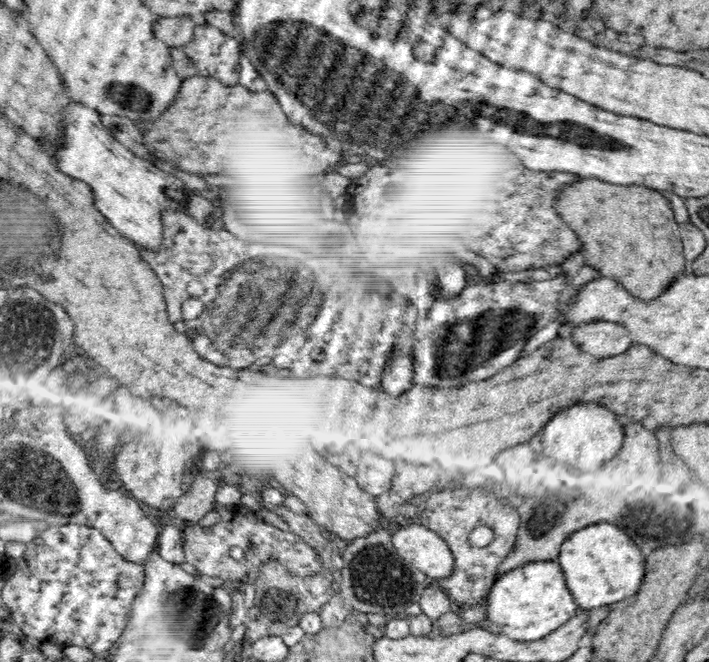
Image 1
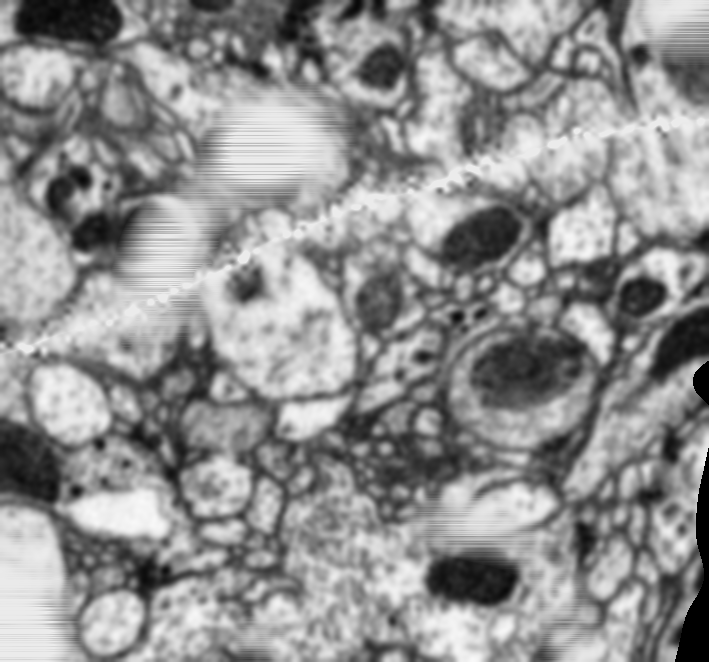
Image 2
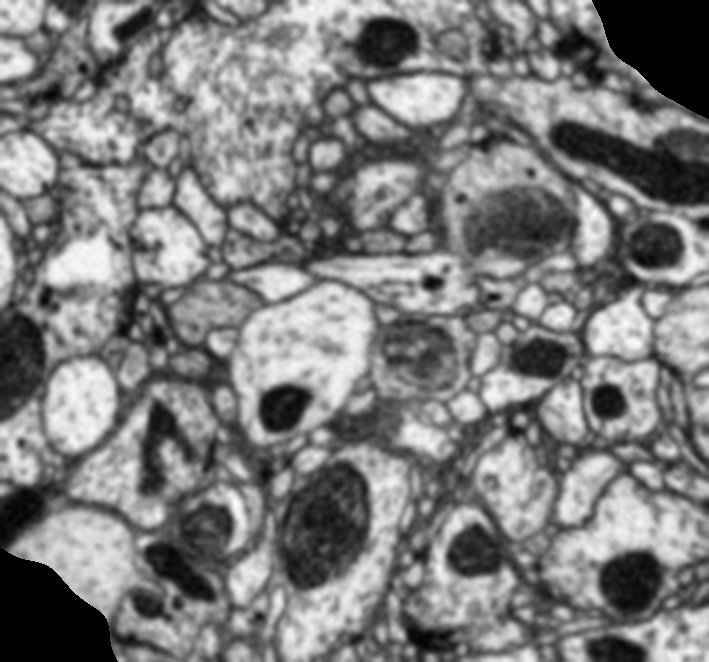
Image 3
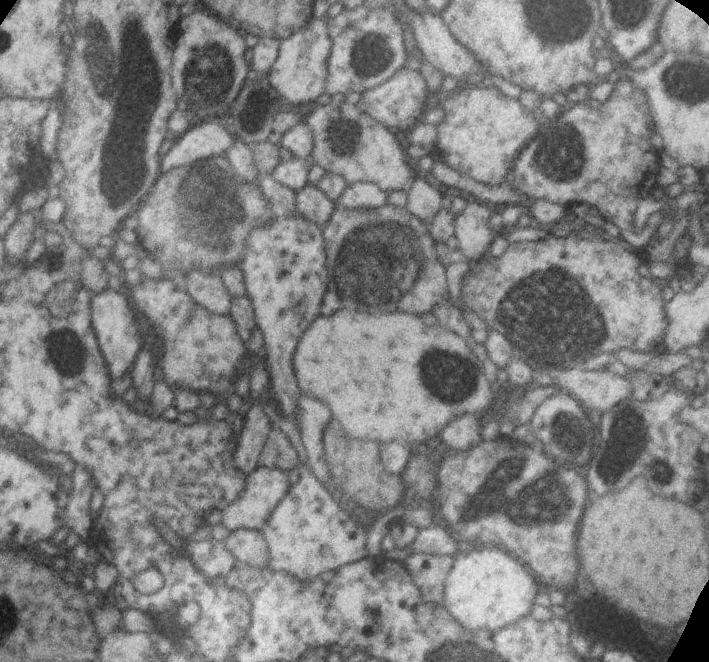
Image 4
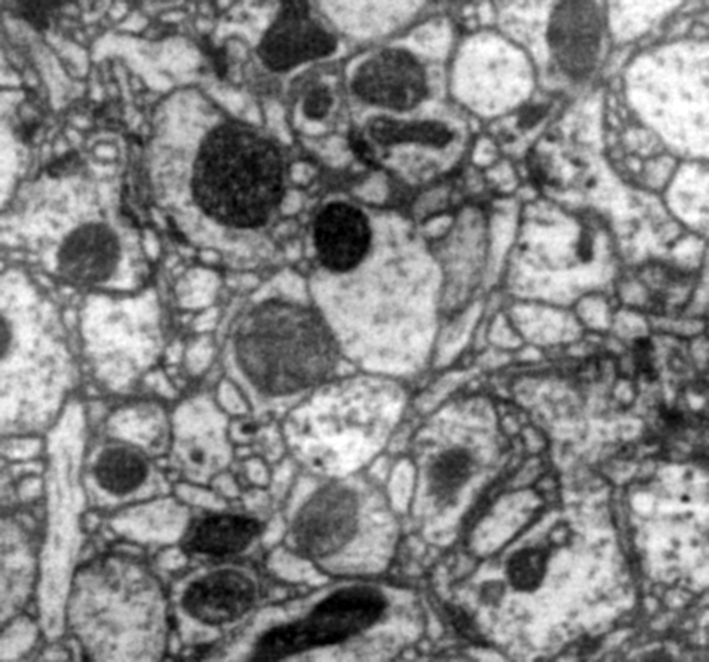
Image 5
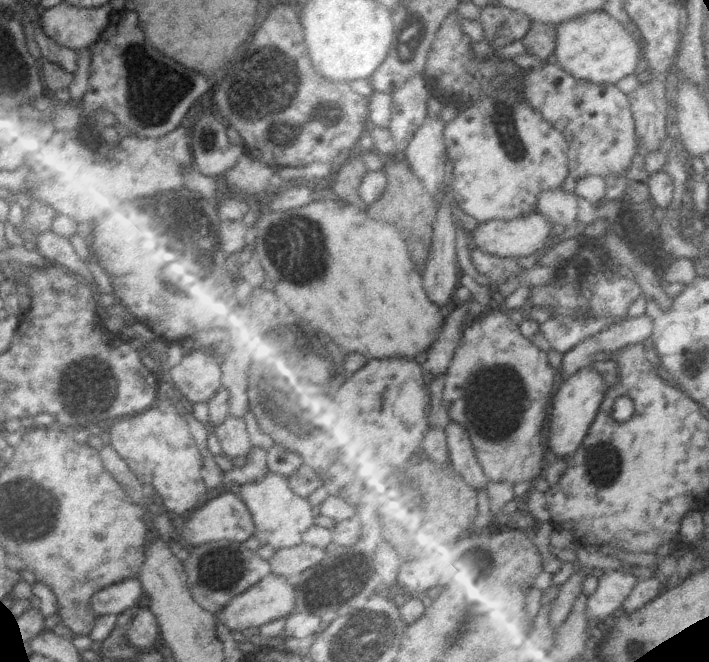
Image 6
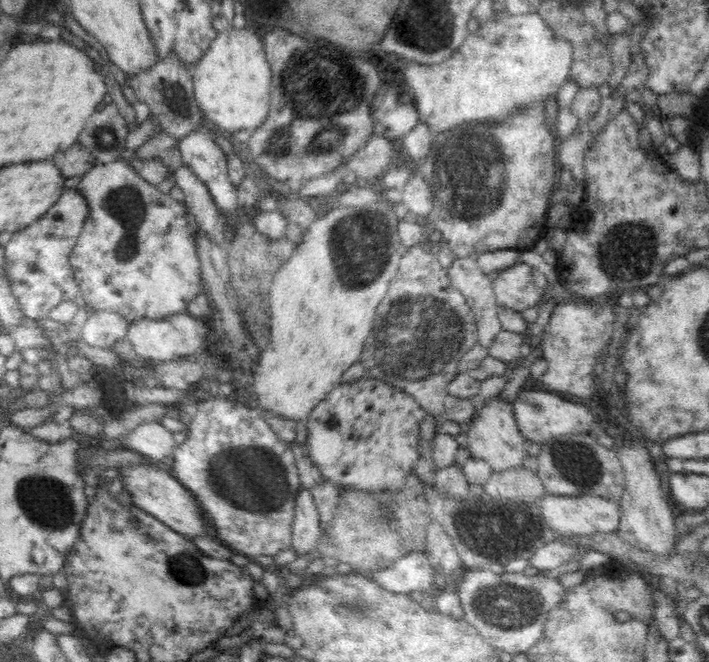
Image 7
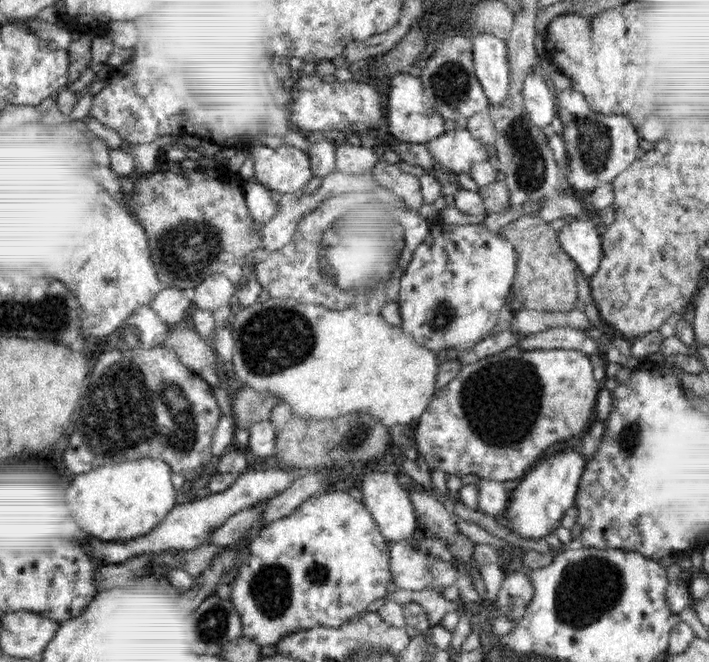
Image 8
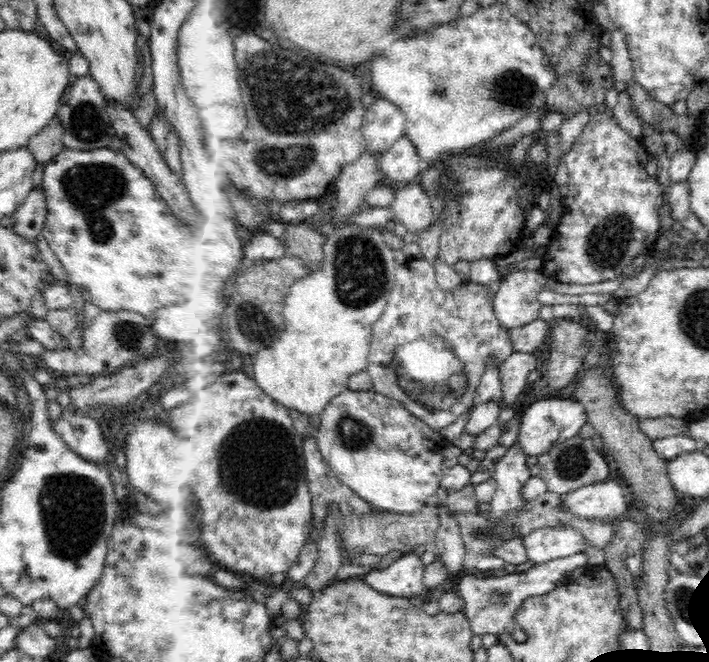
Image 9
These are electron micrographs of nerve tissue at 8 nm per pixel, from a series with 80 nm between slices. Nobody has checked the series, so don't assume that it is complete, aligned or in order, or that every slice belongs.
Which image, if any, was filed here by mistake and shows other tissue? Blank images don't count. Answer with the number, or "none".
1

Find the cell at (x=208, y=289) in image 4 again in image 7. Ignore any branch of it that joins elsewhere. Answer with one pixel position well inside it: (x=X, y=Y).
(x=306, y=517)

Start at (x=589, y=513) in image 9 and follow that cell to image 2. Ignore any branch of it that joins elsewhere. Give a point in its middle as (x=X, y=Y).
(x=576, y=236)

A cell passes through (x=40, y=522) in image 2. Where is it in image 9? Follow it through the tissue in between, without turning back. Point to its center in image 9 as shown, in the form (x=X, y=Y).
(x=4, y=89)

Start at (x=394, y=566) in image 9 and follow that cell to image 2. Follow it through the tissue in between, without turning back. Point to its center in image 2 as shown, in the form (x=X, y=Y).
(x=585, y=322)

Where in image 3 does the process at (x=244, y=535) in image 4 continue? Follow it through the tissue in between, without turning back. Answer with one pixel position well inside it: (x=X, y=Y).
(x=159, y=187)

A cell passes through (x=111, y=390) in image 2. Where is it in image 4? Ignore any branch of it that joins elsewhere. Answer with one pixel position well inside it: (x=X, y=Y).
(x=435, y=540)

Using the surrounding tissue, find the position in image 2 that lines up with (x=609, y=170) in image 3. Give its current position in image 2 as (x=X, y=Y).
(x=640, y=370)

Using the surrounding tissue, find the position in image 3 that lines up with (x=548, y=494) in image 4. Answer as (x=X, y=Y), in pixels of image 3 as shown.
(x=157, y=488)

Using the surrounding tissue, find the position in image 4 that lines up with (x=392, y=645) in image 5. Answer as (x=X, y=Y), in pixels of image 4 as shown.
(x=73, y=187)

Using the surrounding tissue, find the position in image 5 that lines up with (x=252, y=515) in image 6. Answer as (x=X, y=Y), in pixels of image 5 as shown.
(x=175, y=437)

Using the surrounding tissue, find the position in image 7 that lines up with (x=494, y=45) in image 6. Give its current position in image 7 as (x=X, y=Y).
(x=113, y=148)

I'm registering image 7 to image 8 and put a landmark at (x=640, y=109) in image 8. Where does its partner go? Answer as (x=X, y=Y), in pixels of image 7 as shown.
(x=538, y=658)

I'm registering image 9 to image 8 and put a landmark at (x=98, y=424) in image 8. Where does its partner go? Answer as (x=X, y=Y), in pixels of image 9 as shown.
(x=278, y=69)

